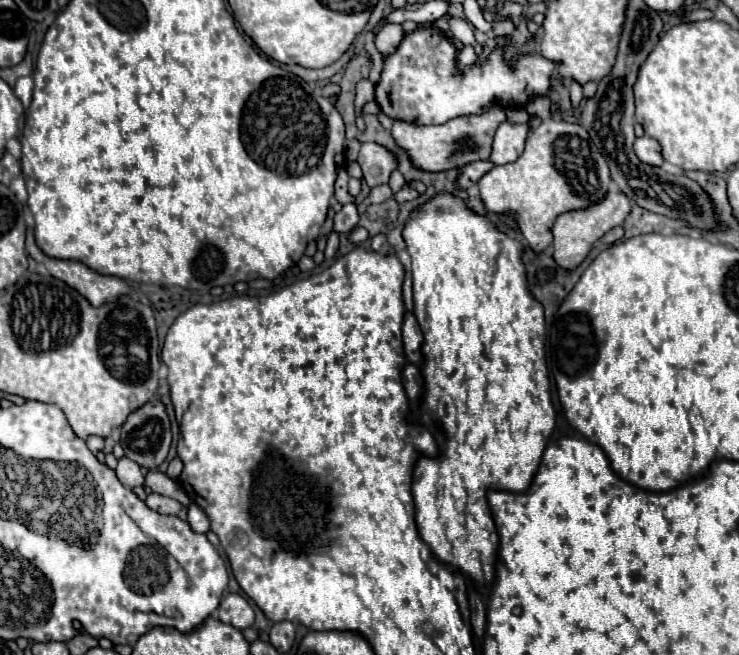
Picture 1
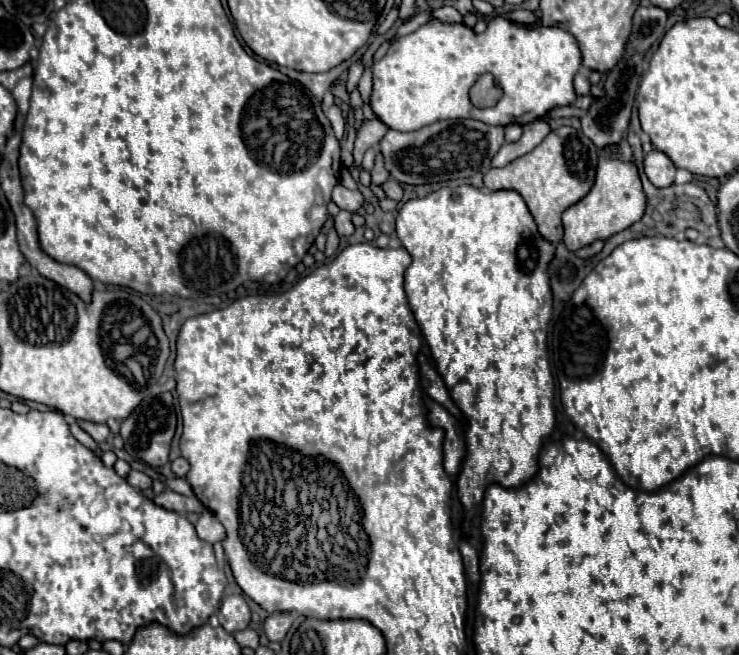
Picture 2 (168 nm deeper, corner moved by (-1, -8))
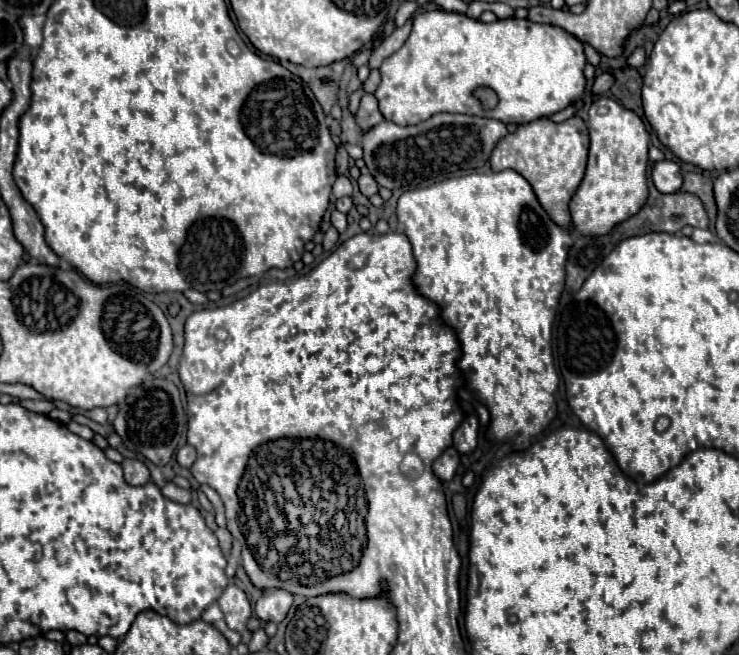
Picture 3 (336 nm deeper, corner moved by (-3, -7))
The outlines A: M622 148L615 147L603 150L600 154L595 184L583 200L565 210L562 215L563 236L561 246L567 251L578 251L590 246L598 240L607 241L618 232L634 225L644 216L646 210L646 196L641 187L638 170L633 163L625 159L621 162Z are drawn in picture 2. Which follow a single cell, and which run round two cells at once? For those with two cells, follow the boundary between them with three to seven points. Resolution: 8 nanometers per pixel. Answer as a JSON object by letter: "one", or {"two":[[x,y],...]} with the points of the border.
{"A":"one"}

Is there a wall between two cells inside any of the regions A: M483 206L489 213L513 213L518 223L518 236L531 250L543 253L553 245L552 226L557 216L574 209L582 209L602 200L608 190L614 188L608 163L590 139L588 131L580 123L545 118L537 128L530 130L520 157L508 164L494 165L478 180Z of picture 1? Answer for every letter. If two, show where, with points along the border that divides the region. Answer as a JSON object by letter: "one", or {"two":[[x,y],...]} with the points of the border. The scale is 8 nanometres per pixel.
{"A":"one"}

